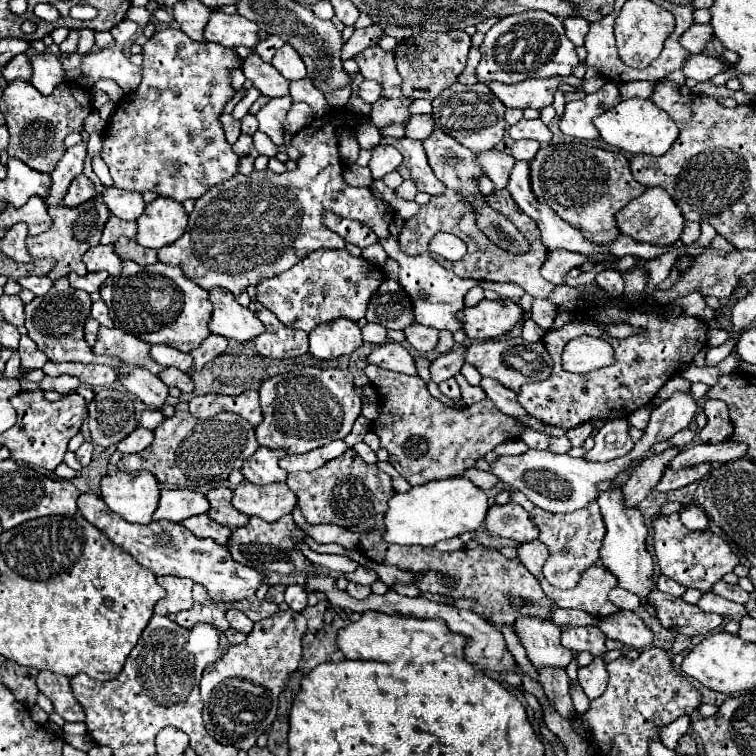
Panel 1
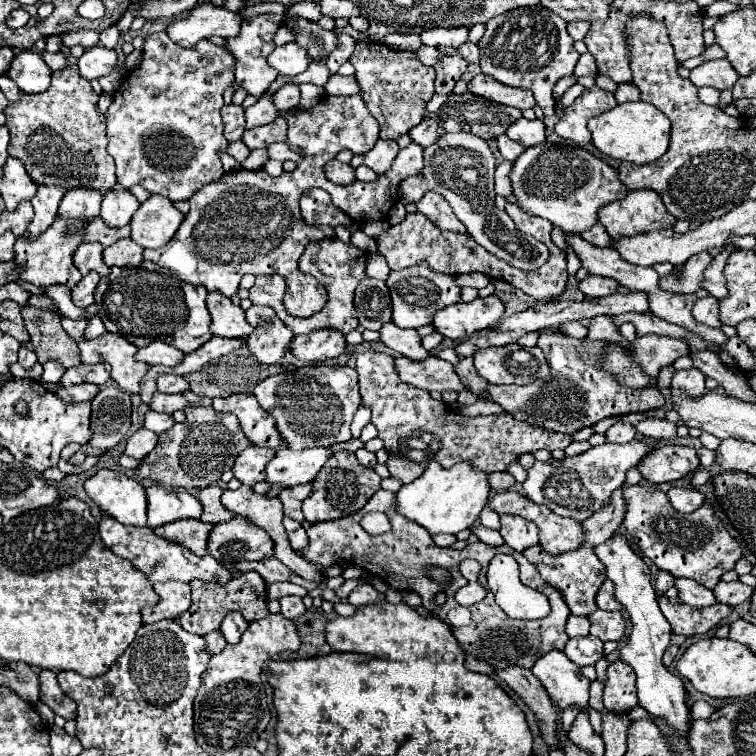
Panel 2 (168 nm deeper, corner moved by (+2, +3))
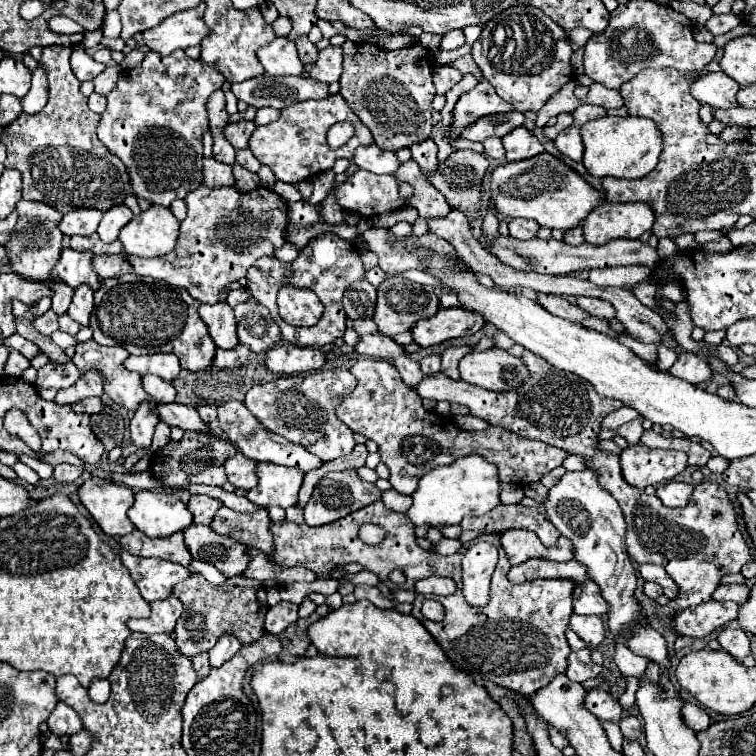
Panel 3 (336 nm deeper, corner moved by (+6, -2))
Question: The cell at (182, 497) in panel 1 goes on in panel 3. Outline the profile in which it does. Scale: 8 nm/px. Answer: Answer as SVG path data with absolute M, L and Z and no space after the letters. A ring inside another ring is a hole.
M138 491L128 517L148 537L168 537L192 525L188 507L180 499L164 501L164 491Z

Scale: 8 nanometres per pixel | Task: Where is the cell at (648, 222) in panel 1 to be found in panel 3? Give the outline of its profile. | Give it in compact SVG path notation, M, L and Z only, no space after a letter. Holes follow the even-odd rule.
M604 203L584 221L584 239L602 245L612 239L638 239L654 225L654 209L642 203Z

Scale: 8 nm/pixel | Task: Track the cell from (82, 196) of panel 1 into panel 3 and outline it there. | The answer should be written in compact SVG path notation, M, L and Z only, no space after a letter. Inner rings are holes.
M74 209L62 217L58 227L68 237L92 235L98 229L100 219L102 219L102 211L98 211L98 209Z

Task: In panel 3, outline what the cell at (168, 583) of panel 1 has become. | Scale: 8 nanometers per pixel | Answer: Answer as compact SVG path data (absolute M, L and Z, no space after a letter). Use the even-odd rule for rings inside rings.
M170 595L168 599L152 601L152 615L148 619L130 619L128 627L132 631L140 631L140 633L148 633L148 635L172 633L178 617L182 615L182 609L184 609L182 603L174 595Z

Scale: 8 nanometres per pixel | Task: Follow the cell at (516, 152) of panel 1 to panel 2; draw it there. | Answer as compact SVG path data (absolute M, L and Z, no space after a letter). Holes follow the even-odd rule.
M506 134L496 136L496 144L498 144L500 154L502 154L506 160L510 160L510 162L514 162L514 160L524 152L524 148L518 146L518 144L514 144L514 140L510 140Z

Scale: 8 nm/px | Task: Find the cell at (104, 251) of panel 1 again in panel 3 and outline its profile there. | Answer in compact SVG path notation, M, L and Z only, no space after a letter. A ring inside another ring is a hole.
M64 247L52 273L54 277L58 277L60 281L64 281L70 287L88 283L96 291L100 285L100 277L94 273L92 257L94 257L92 253L78 253L70 247Z

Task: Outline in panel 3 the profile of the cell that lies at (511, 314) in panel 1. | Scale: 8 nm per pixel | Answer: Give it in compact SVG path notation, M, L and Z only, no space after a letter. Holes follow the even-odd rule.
M462 307L440 309L434 317L418 321L416 327L412 329L412 335L420 347L430 347L448 339L468 337L480 331L484 323L486 321L482 321L478 313L470 313L468 309Z

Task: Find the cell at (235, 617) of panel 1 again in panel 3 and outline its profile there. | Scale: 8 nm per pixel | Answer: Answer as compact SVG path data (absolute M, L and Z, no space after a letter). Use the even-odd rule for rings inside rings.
M224 633L224 637L220 637L218 643L208 651L210 653L210 665L220 667L224 661L232 659L240 647L242 645L240 645L238 637L234 637L234 633Z

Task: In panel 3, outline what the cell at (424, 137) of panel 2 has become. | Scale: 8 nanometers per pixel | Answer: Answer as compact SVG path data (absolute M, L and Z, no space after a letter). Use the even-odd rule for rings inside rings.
M426 139L426 141L420 141L418 145L412 145L410 151L412 151L412 159L420 165L420 169L424 173L430 173L436 169L436 165L438 165L436 143L432 139Z

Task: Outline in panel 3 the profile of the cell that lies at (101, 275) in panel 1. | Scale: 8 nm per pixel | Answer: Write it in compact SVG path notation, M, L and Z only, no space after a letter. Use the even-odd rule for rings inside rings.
M78 285L78 289L74 289L74 297L72 303L68 307L68 315L78 321L80 325L88 325L90 313L94 309L94 291L90 289L90 285Z

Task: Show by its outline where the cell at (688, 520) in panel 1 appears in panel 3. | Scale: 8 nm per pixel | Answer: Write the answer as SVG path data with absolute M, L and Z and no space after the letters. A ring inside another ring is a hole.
M670 481L670 483L660 485L660 487L656 489L656 495L660 497L660 501L662 501L666 507L682 507L682 505L688 505L692 491L694 491L694 487L688 485L688 483Z

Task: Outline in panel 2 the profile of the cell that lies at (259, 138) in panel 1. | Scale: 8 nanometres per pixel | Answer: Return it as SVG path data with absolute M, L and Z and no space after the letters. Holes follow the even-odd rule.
M258 150L258 152L250 152L250 156L242 162L242 168L244 170L260 170L266 162L268 162L266 150Z

